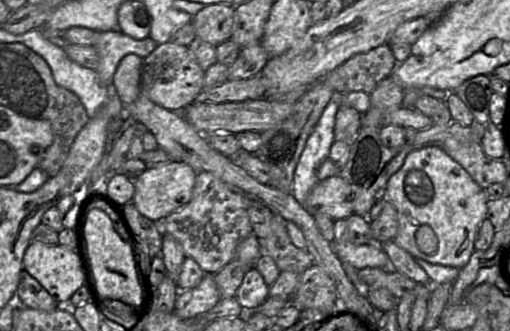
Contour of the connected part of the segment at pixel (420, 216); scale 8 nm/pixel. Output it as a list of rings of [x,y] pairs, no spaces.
[[[432,145],[413,149],[401,168],[388,180],[385,197],[395,207],[398,216],[398,231],[393,241],[414,258],[432,264],[464,267],[474,252],[479,224],[487,217],[488,195],[469,173],[441,147]]]

